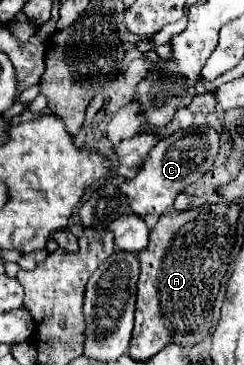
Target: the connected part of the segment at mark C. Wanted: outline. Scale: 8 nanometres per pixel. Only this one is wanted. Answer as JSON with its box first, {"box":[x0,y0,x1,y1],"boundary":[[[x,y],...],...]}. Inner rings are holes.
{"box":[120,124,222,216],"boundary":[[[202,124],[202,126],[190,126],[186,130],[176,130],[174,134],[162,138],[156,144],[156,148],[148,154],[148,160],[144,162],[138,176],[124,182],[120,186],[120,192],[128,196],[130,208],[138,216],[172,212],[176,196],[206,174],[208,166],[212,166],[214,158],[218,156],[220,146],[222,146],[220,136],[212,126]]]}

